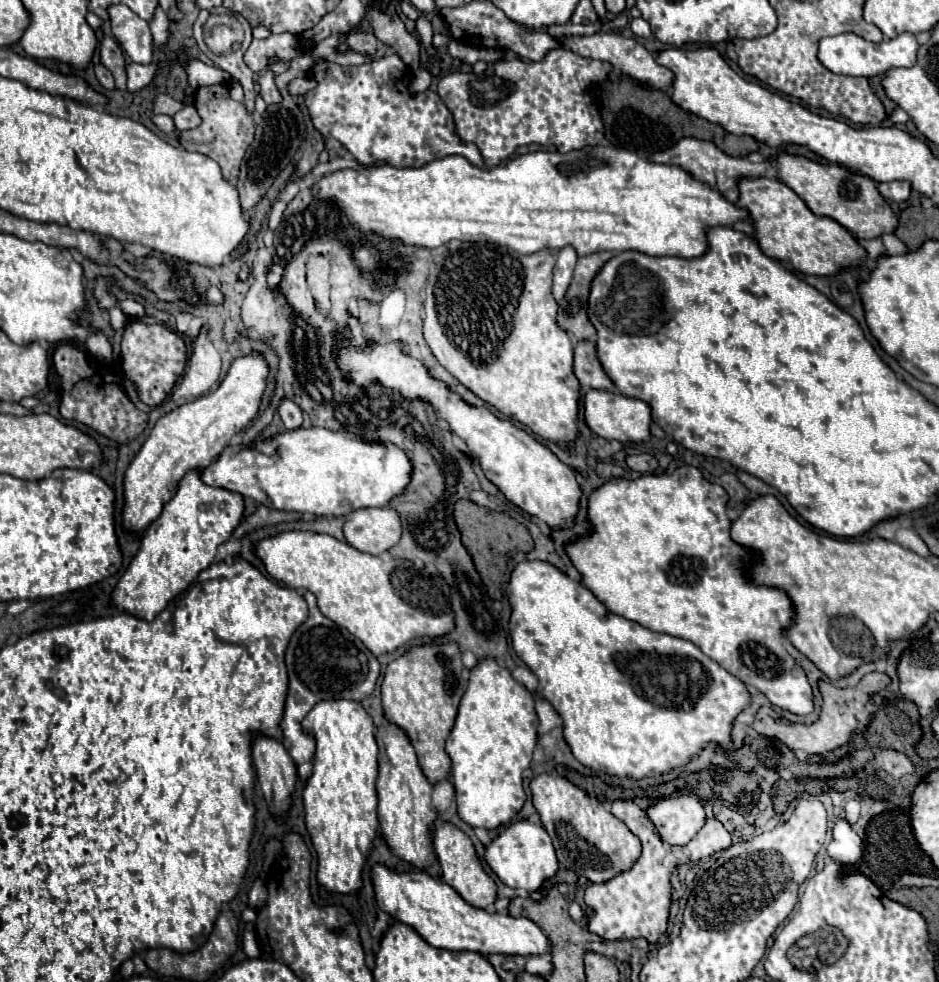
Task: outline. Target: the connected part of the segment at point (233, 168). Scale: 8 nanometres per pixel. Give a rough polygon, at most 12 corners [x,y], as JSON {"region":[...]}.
{"region":[[229,84],[199,86],[201,124],[179,134],[189,152],[209,156],[237,180],[255,118]]}

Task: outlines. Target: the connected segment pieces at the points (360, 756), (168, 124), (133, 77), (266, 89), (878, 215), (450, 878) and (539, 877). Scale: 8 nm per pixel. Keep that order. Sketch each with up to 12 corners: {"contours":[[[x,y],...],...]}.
{"contours":[[[315,704],[303,788],[323,896],[361,888],[379,826],[375,724]],[[153,115],[151,120],[161,131],[176,129],[170,116]],[[127,62],[127,88],[141,90],[157,76],[161,62]],[[265,72],[259,80],[269,104],[279,104],[275,75]],[[779,152],[777,178],[857,238],[893,232],[875,182]],[[451,822],[433,832],[443,880],[487,908],[497,886],[473,842]],[[517,820],[485,848],[503,884],[539,890],[557,872],[543,826]]]}

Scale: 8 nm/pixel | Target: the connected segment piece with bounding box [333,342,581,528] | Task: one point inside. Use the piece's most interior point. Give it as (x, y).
(527, 472)

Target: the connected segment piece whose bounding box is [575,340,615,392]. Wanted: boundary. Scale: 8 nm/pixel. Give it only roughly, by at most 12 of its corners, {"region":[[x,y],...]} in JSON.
{"region":[[575,342],[575,376],[581,388],[613,392],[593,342]]}

